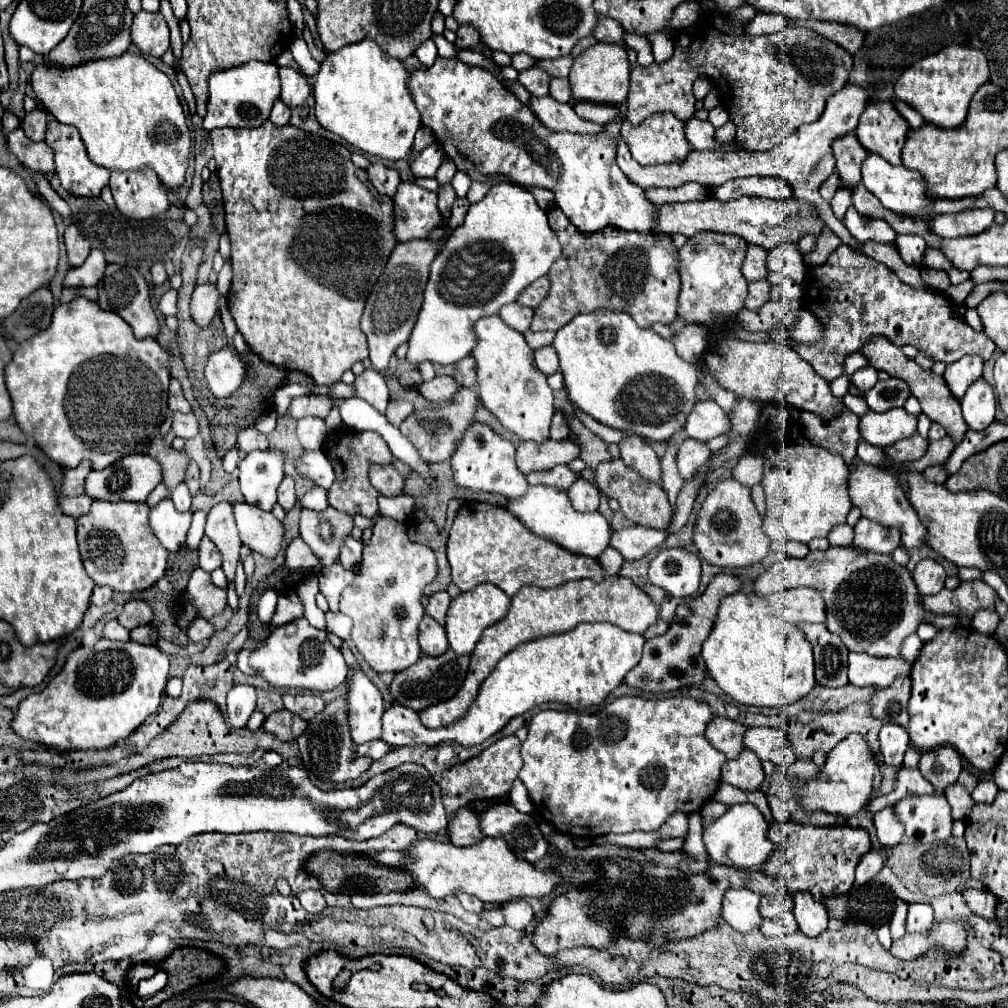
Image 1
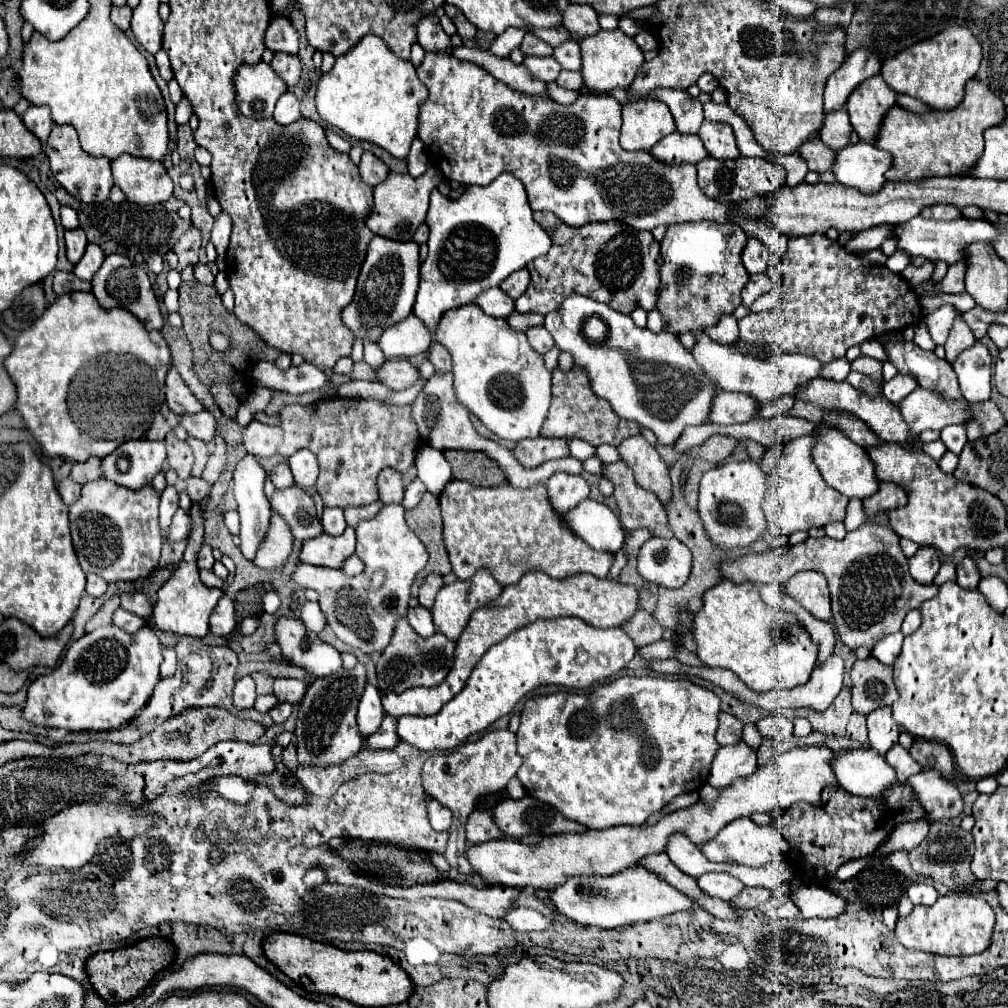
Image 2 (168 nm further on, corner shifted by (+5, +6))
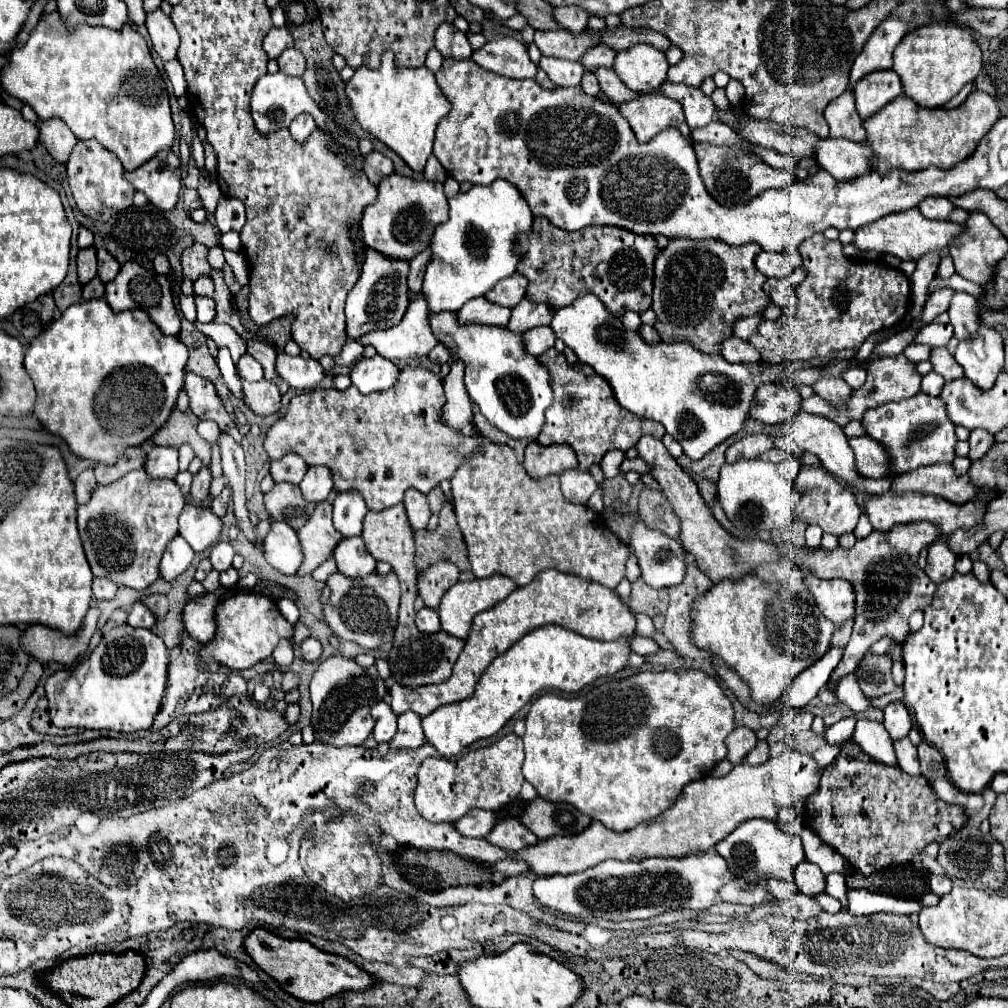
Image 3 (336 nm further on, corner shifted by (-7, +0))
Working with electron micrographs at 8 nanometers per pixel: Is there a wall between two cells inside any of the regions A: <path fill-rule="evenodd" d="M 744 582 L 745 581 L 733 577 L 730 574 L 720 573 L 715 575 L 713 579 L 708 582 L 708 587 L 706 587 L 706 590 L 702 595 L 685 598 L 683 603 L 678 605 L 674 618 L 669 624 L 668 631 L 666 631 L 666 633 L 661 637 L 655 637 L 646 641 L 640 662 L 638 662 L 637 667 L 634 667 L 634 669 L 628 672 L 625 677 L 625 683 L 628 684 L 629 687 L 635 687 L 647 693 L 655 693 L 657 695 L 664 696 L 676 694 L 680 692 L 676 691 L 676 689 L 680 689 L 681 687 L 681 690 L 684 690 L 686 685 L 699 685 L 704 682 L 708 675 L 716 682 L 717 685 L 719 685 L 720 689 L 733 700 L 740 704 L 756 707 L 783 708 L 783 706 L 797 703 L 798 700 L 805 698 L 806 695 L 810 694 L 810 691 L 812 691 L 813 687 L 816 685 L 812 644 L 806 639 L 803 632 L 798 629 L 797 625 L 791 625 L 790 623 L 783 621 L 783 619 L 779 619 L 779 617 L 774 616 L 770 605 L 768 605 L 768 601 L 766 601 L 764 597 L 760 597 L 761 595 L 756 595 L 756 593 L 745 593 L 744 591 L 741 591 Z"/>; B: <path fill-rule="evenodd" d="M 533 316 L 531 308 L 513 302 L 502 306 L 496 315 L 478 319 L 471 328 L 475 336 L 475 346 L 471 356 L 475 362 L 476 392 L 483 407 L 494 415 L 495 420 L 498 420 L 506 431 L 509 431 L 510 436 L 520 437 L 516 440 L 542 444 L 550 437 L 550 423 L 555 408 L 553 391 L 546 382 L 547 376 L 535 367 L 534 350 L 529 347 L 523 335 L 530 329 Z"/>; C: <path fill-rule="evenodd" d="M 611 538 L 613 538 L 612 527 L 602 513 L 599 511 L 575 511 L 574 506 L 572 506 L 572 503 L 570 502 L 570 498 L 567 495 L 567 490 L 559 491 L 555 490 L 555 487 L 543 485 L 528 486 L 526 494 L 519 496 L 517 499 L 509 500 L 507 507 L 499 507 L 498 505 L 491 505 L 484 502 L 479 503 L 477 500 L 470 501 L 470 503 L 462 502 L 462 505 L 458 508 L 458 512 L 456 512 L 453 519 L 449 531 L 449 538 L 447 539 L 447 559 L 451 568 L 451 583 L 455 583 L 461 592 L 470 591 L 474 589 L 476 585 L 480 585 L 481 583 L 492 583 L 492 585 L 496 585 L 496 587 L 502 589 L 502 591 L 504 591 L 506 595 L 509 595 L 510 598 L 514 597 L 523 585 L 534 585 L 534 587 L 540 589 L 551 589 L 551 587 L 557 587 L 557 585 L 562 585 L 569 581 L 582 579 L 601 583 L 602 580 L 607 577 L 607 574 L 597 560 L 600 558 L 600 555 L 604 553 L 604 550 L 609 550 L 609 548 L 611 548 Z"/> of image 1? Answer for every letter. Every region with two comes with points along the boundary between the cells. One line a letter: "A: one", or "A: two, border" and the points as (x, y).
A: two, border (740, 590), (726, 594), (720, 600), (711, 631), (701, 643), (700, 653), (707, 674)
B: two, border (496, 314), (507, 324), (522, 333)
C: two, border (506, 508), (532, 531), (553, 540), (571, 551), (591, 556), (596, 560)

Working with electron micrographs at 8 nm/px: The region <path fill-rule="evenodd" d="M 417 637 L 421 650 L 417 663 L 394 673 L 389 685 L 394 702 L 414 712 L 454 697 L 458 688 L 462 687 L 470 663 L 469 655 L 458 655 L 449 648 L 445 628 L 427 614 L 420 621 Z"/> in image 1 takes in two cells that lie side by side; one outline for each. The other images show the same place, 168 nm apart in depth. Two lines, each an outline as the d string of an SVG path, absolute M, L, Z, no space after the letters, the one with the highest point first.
M427 614L420 621L417 637L420 650L425 655L442 655L449 648L445 628Z
M451 648L437 656L425 655L421 652L417 663L394 673L389 692L395 703L417 712L424 707L429 707L430 704L454 697L458 688L462 687L463 679L466 678L469 663L469 655L458 655Z

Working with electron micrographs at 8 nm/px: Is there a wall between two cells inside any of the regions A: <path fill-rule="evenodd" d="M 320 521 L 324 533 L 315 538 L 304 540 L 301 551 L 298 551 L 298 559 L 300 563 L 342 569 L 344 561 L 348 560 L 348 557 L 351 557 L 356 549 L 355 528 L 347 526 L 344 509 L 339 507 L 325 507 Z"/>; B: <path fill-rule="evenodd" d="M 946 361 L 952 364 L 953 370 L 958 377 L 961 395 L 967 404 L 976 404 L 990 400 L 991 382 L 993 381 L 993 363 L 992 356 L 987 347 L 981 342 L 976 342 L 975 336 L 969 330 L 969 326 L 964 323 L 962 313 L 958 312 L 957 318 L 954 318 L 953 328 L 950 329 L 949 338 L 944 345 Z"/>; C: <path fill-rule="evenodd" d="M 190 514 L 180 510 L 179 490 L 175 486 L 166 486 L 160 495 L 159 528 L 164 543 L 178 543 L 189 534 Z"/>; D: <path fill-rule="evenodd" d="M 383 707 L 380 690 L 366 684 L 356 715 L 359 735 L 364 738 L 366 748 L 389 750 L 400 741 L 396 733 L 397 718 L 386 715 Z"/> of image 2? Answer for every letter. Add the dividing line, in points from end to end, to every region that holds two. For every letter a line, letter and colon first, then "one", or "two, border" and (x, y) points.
A: two, border (347, 526), (337, 536), (324, 533)
B: two, border (975, 341), (962, 351), (951, 363)
C: two, border (179, 510), (172, 516), (163, 535)
D: two, border (386, 716), (382, 719), (378, 728), (364, 738)

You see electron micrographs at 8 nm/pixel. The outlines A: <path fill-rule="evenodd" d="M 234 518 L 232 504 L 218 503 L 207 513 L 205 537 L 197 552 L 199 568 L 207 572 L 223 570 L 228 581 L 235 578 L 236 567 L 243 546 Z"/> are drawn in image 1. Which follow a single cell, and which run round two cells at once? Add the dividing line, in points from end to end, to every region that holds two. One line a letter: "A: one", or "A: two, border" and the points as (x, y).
A: two, border (205, 537), (214, 544), (220, 553), (220, 568)

